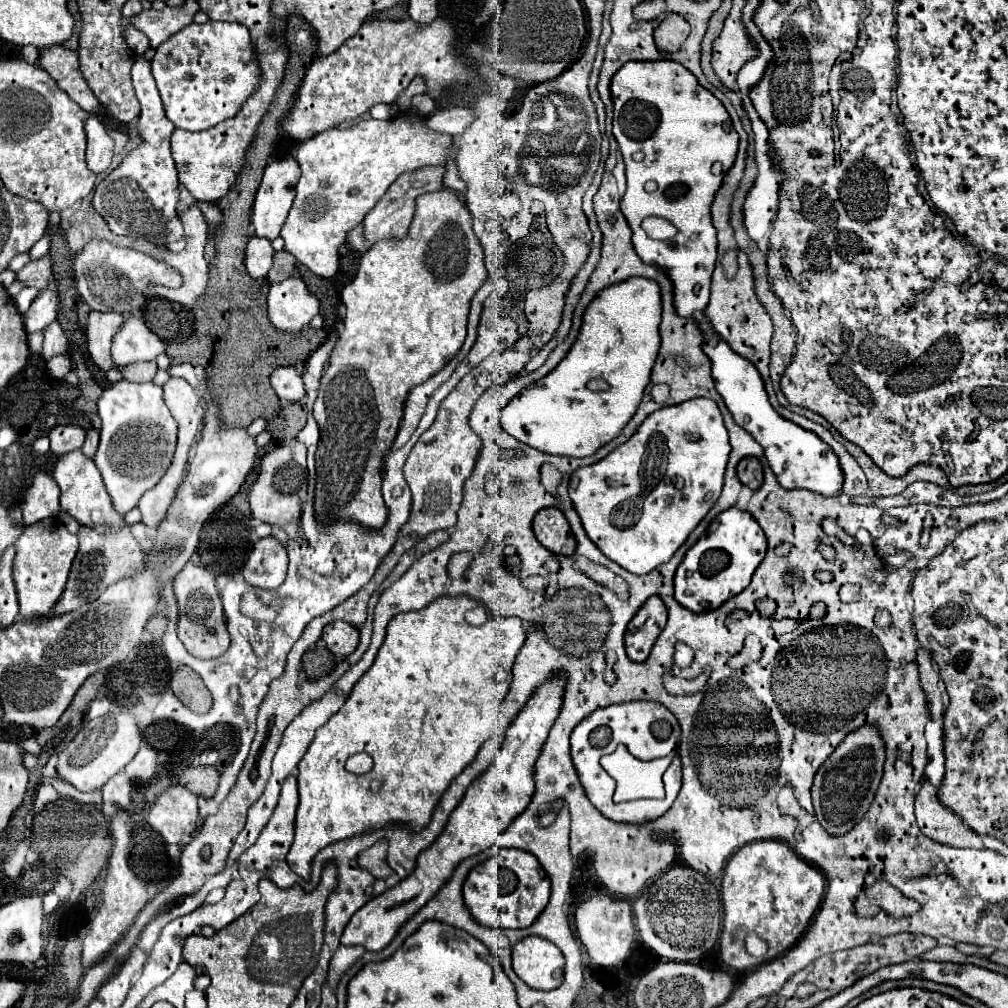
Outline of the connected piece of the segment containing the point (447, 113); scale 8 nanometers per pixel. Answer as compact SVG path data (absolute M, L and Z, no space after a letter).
M452 106L452 108L444 108L440 110L438 114L430 116L426 120L426 124L432 128L432 130L438 130L438 132L444 132L444 134L452 134L452 136L458 136L462 134L474 120L474 112L470 108L460 108L460 106Z

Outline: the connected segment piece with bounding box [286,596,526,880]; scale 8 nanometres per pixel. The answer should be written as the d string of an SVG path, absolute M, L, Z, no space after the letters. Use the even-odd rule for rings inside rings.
M442 596L418 612L394 616L370 670L356 682L342 710L316 730L308 752L298 764L300 802L294 824L296 836L286 856L288 866L304 880L310 880L314 856L334 842L394 824L422 830L450 782L476 758L480 746L494 734L498 706L508 694L512 664L526 640L526 632L520 618L498 618L494 614L488 614L482 626L470 626L464 614L476 606L478 602L466 596ZM358 752L366 752L374 760L372 772L364 776L356 776L344 768L348 756ZM372 778L384 778L384 788L378 794L370 790Z

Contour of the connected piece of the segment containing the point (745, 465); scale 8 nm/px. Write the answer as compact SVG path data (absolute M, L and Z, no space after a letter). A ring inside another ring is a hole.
M744 458L738 464L738 478L750 490L758 490L762 486L762 464L758 458Z

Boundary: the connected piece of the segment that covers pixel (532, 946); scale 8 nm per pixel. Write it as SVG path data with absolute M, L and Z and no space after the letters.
M526 936L514 944L512 964L518 978L534 990L554 990L564 980L564 956L548 940Z

